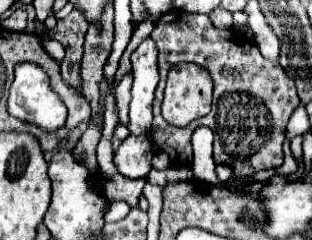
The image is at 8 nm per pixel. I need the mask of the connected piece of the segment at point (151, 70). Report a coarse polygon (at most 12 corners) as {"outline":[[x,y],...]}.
{"outline":[[146,38],[130,56],[126,128],[148,134],[158,86],[158,50]]}

